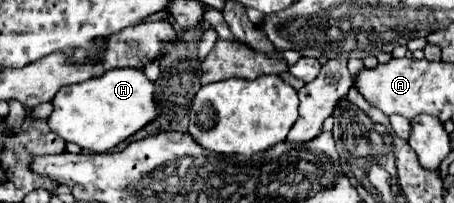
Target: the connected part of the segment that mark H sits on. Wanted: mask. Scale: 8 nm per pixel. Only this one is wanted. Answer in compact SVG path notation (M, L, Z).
M136 68L108 70L98 78L68 84L56 92L52 106L54 110L46 120L50 130L62 140L94 152L110 152L156 116L154 84Z

